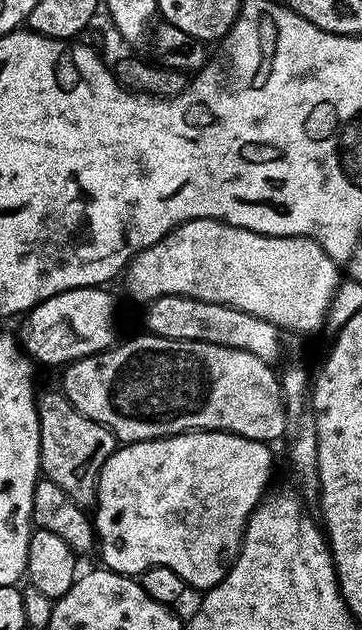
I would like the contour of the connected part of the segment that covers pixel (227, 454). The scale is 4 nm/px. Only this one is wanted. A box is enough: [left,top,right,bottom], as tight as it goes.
[93,430,275,592]

